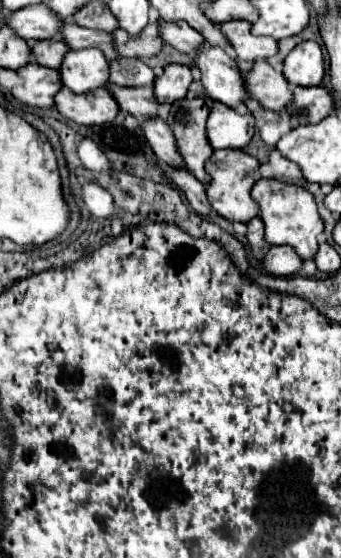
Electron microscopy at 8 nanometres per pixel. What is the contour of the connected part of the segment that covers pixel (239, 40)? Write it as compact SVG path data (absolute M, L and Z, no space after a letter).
M234 20L220 24L222 34L228 38L236 52L236 64L242 72L250 70L252 62L258 58L268 58L278 52L278 42L268 36L254 36L250 32L250 22Z

